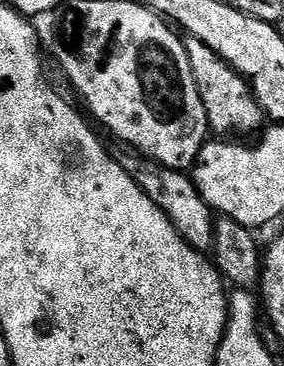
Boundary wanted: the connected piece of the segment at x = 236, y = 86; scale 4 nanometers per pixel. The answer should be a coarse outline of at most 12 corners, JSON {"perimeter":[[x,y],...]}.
{"perimeter":[[188,38],[189,65],[219,135],[258,132],[251,86],[205,41]]}

